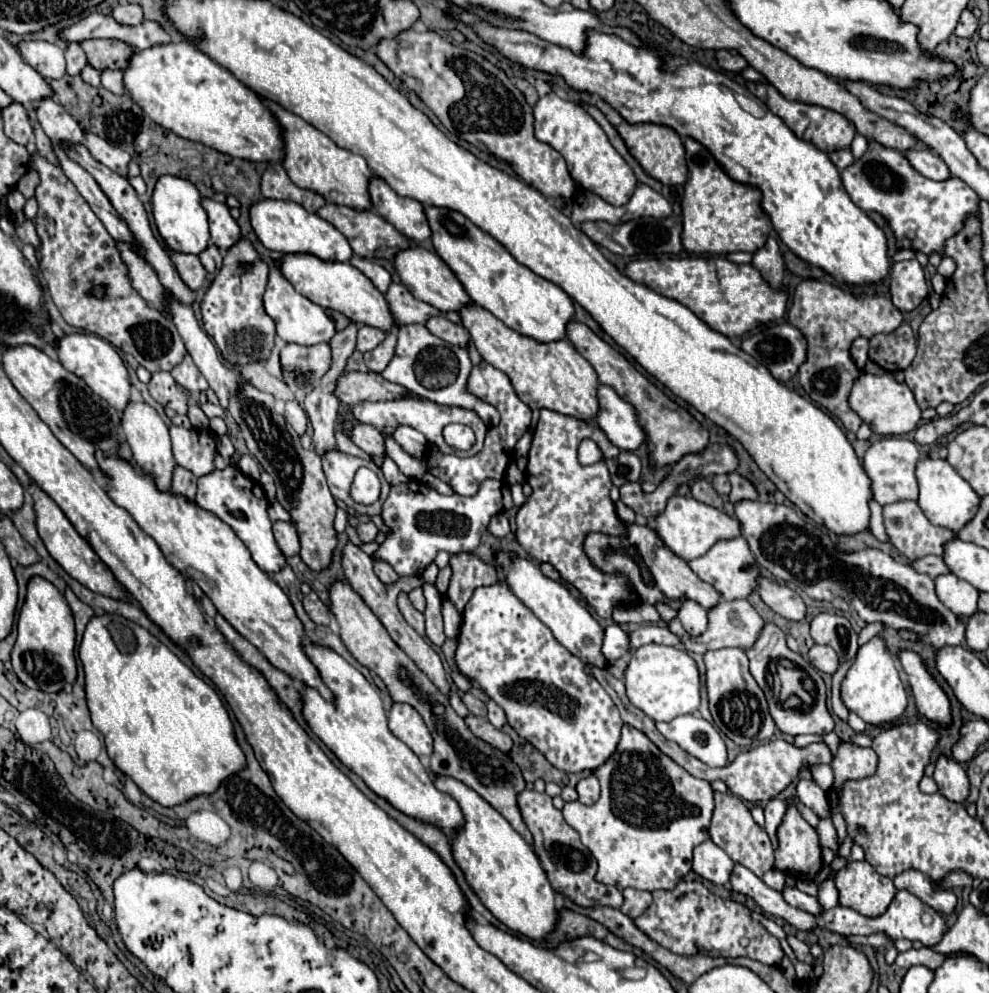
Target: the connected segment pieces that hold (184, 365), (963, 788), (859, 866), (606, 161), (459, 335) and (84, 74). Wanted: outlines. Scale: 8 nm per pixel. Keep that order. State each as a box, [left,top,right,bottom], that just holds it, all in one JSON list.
[[171,355,209,391],[935,755,969,803],[835,861,897,917],[533,93,637,205],[425,315,469,347],[81,65,101,87]]

